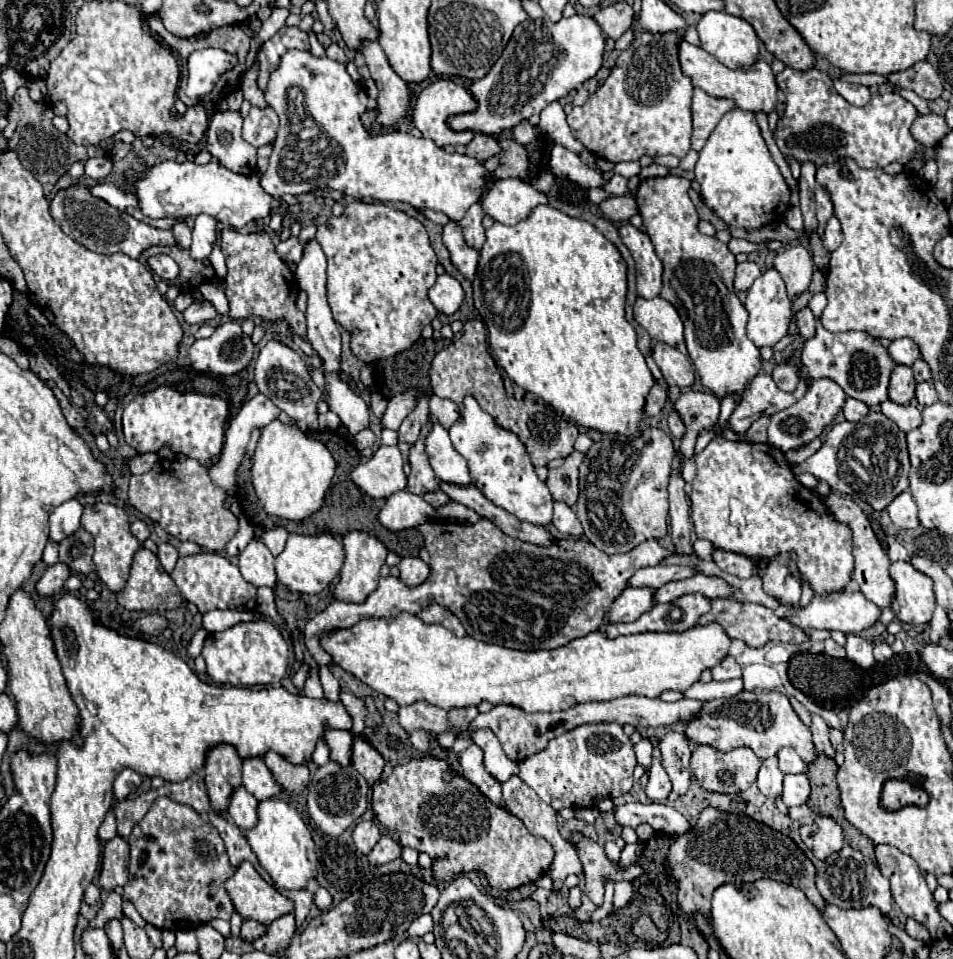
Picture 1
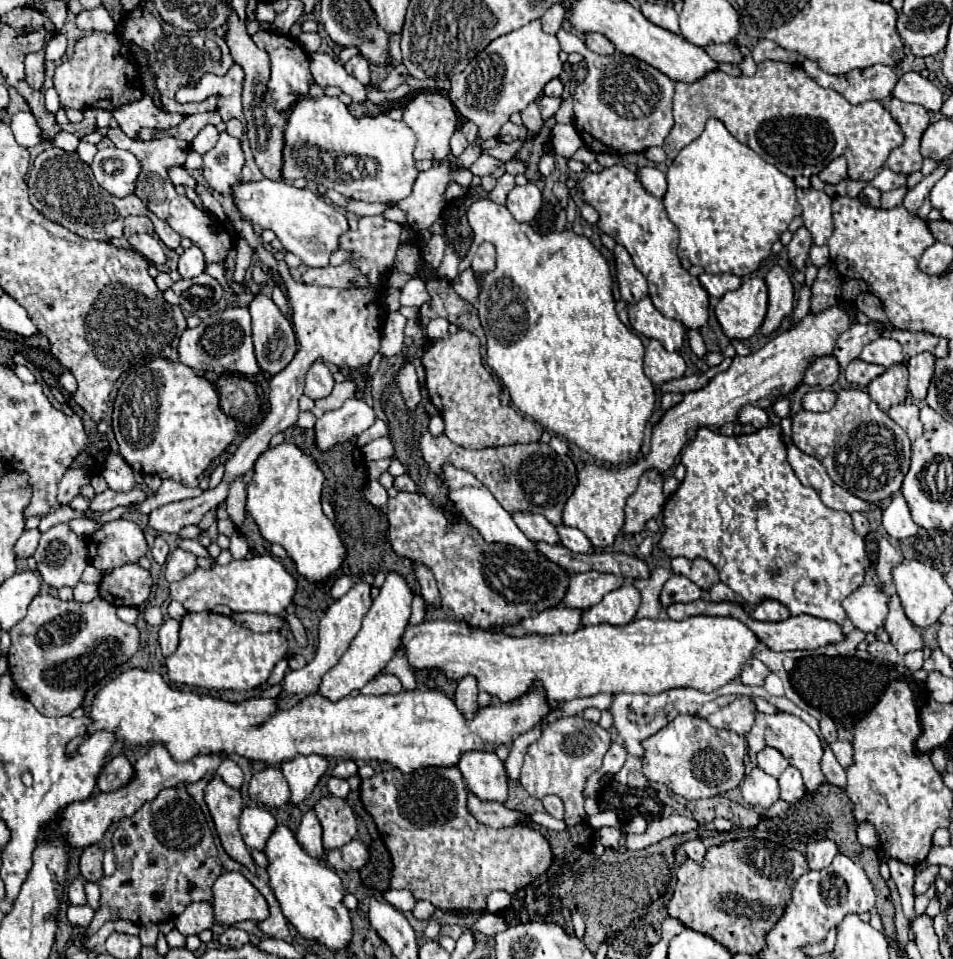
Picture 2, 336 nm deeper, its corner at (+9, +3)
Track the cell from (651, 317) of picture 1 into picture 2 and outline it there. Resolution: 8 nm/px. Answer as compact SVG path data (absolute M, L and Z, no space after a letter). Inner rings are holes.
M649 297L629 305L629 321L637 333L661 341L667 351L677 351L683 345L685 327L675 319L663 317Z

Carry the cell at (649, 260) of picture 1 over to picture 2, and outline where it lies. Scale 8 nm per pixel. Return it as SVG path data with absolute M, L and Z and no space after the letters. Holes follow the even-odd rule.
M615 245L613 249L615 255L615 267L617 267L617 281L619 281L619 289L621 289L621 297L623 301L637 303L639 299L643 299L647 295L647 279L645 275L633 265L631 255L627 253L627 249L623 245Z

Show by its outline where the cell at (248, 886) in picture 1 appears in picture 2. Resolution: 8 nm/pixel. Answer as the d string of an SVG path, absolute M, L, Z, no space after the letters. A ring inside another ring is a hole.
M225 871L213 883L213 909L215 921L231 927L239 921L265 921L269 907L265 897L239 873Z

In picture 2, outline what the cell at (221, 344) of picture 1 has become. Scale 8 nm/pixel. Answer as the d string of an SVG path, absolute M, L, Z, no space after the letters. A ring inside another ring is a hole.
M229 307L215 315L205 317L195 329L185 329L179 341L179 361L197 371L215 371L215 373L243 373L257 375L259 365L253 355L251 341L251 315L247 307Z

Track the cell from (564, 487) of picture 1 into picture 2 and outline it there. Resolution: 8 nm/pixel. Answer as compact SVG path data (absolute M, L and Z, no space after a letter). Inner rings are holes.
M425 433L421 437L421 453L427 461L429 469L441 475L441 465L447 461L455 467L467 469L473 473L501 503L501 507L509 513L513 511L531 511L541 513L549 519L549 523L561 523L561 511L565 501L571 497L577 485L577 469L575 463L567 455L557 455L547 443L537 441L529 445L509 445L509 447L489 447L489 449L463 449L451 443L445 435L433 437Z

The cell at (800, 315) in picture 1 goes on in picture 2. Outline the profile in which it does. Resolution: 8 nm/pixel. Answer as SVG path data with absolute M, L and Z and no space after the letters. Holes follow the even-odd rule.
M817 357L805 371L805 383L815 387L831 387L839 377L839 365L833 357Z

